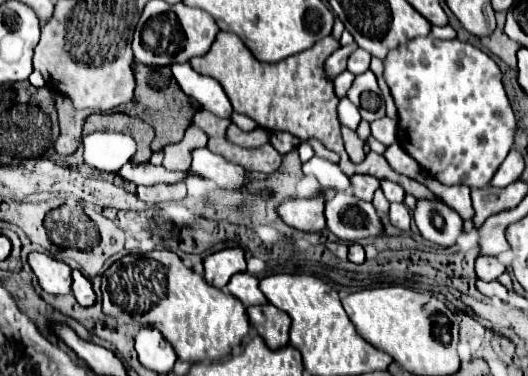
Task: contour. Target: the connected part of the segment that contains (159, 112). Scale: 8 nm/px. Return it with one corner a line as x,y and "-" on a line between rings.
134,63
134,77
136,77
136,95
132,101
132,111
128,107
120,107
116,111
132,113
134,117
140,117
148,125
154,127
156,137
152,141
152,151
162,151
164,147
182,141
184,131
192,123
192,117
196,113
196,107
192,105
192,99
182,93
176,79
172,77
170,67
146,67
142,63

